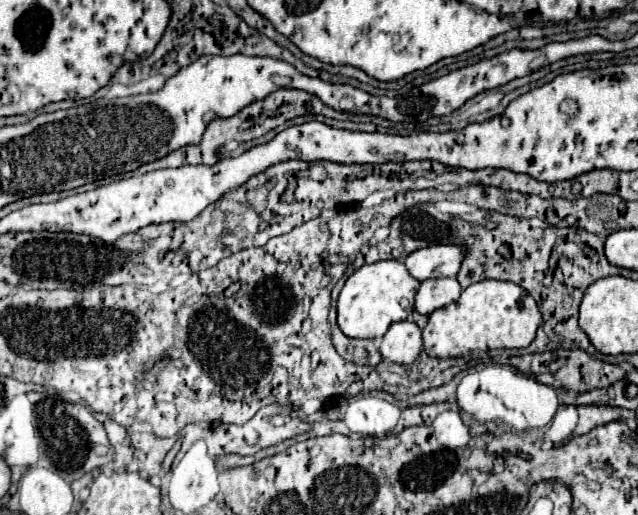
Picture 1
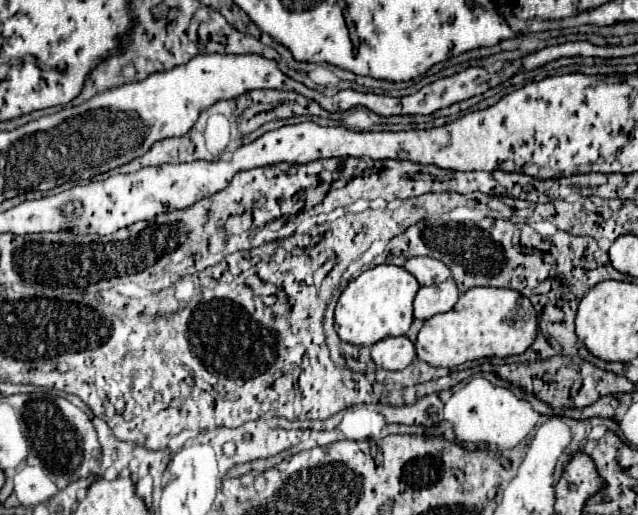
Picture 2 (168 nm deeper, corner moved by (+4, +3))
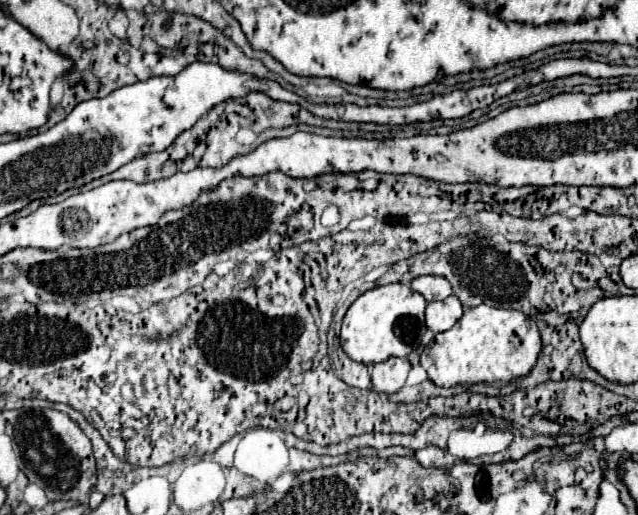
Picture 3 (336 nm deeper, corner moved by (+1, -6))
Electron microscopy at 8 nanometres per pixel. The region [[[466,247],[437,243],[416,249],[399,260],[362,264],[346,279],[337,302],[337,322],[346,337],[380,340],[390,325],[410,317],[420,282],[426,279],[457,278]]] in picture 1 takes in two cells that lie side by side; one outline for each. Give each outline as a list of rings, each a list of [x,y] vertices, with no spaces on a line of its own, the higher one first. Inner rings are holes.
[[[437,243],[416,249],[404,256],[403,265],[418,281],[457,278],[464,261],[466,247],[461,244]]]
[[[402,259],[380,260],[370,264],[362,264],[346,279],[340,295],[338,295],[337,322],[342,333],[346,337],[380,340],[392,323],[409,318],[410,313],[415,310],[414,297],[420,288],[420,282],[408,273]]]

